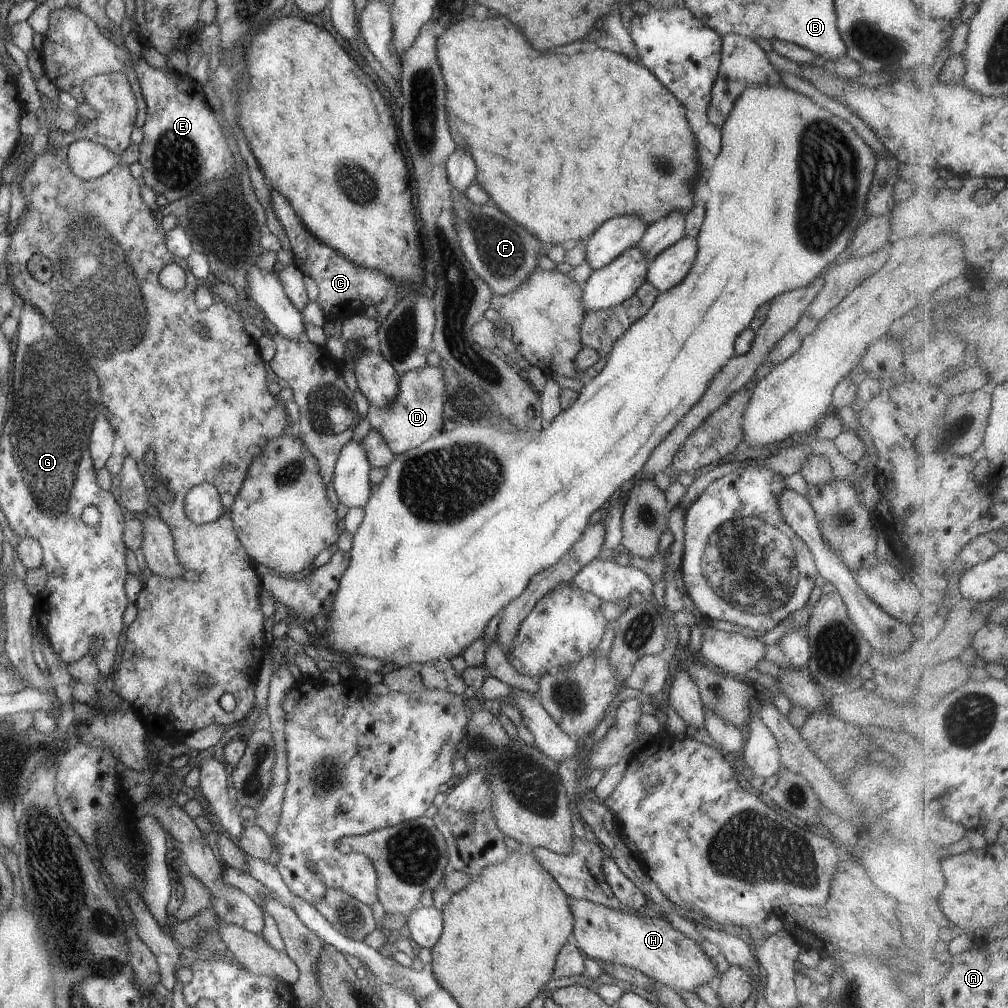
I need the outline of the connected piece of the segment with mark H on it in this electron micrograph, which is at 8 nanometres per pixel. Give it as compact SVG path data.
M566 899L574 920L571 940L585 957L631 967L652 981L669 987L674 994L680 990L695 992L696 986L707 984L714 978L717 970L713 958L720 952L717 946L707 939L704 939L699 947L694 940L677 932L661 916L650 918L585 899Z

